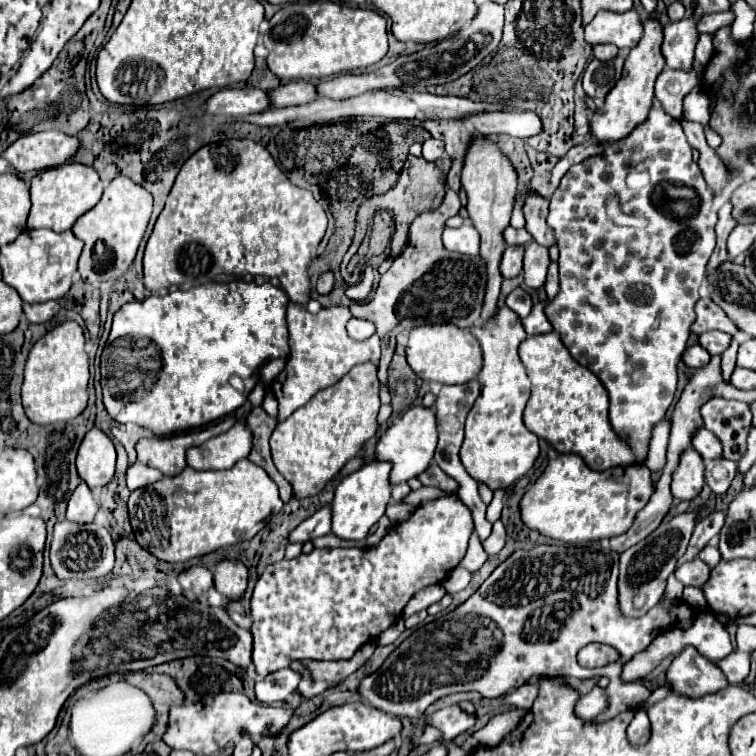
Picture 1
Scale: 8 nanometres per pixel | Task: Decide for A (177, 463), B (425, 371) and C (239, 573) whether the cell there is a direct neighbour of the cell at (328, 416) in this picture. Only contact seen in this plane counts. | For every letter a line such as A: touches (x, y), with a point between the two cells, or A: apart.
A: apart
B: apart
C: apart

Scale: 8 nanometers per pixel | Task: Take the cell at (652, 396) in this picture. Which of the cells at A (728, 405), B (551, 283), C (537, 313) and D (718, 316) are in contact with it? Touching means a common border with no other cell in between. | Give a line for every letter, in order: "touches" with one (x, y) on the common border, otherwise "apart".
A: apart
B: touches (558, 282)
C: touches (548, 316)
D: touches (695, 314)

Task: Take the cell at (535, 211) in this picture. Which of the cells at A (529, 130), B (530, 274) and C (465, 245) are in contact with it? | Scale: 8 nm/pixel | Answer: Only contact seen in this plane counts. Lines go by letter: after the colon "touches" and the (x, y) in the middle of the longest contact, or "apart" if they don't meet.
A: apart
B: touches (539, 244)
C: apart

